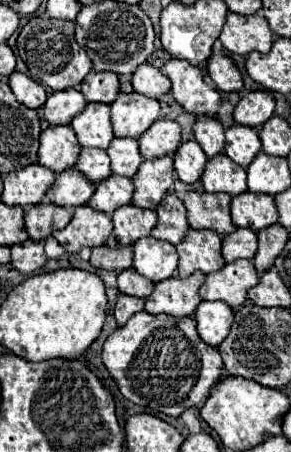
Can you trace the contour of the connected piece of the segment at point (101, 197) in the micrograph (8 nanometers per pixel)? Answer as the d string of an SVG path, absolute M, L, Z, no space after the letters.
M111 174L105 182L97 184L97 190L95 190L89 206L99 212L113 214L115 208L131 204L131 198L133 198L133 182L129 178Z

